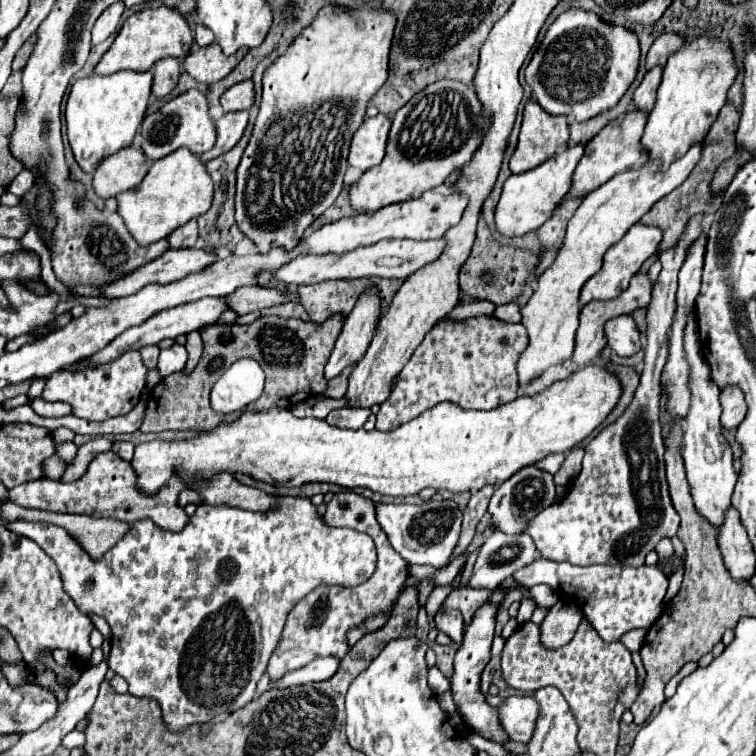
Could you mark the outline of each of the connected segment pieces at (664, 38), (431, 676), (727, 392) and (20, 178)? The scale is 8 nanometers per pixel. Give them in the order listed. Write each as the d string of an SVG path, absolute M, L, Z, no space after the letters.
M664 33L664 35L660 35L652 43L652 47L650 47L648 55L646 55L646 69L650 71L654 65L664 67L666 61L668 61L668 57L674 55L682 45L684 45L684 39L680 35L676 35L676 33Z
M430 667L428 669L428 683L430 683L430 689L438 695L442 695L444 691L450 689L450 681L440 673L438 667Z
M726 387L720 393L720 405L722 405L722 427L724 429L736 429L740 421L746 415L746 403L744 403L744 393L738 387Z
M24 169L22 173L18 173L18 175L14 177L14 181L10 183L8 191L14 191L16 195L26 195L26 193L34 187L34 181L36 181L34 173L32 173L30 169Z

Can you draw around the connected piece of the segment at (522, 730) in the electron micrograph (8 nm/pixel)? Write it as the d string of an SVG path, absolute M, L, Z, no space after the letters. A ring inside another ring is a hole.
M508 697L498 707L498 719L512 741L530 739L534 727L534 717L538 715L538 705L532 697Z

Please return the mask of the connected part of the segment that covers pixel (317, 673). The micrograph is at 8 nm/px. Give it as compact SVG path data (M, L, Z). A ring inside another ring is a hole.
M322 657L322 659L314 659L312 663L308 663L302 669L290 671L286 673L282 679L272 681L270 689L284 689L284 687L294 687L294 685L306 685L306 683L314 683L314 681L322 681L322 679L330 679L334 675L334 671L338 669L340 659L336 657Z

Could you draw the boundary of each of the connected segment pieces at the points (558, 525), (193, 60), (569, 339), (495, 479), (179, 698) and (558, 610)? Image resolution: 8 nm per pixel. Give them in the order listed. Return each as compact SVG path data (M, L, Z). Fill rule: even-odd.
M694 215L688 225L686 233L682 233L682 241L674 249L668 249L666 253L660 253L658 259L662 263L660 277L652 289L652 301L646 307L646 357L644 357L644 369L640 375L640 385L636 389L634 401L630 407L618 417L612 425L604 427L588 445L586 455L582 461L580 475L572 481L572 489L568 495L560 501L550 505L548 509L540 511L534 519L526 523L526 533L534 539L540 555L544 559L552 561L568 561L572 565L630 565L630 567L642 567L644 557L656 547L656 543L662 537L674 537L680 525L680 517L672 505L666 475L664 475L664 441L660 437L662 427L658 421L660 413L660 377L662 369L668 361L668 341L670 341L670 327L676 313L676 291L678 291L678 271L684 261L684 253L688 245L702 233L702 215Z
M212 43L208 47L200 47L184 59L184 71L190 73L200 83L218 83L224 79L248 53L248 49L238 49L234 55L226 57L222 49Z
M694 145L684 157L674 161L666 171L662 173L646 173L646 165L636 171L624 171L614 175L608 183L600 185L592 193L588 193L580 207L576 209L574 217L568 223L564 243L552 261L552 265L538 277L538 287L534 295L528 299L528 303L520 309L522 313L522 325L528 331L528 347L518 359L516 371L518 371L518 385L524 387L532 379L540 377L546 369L554 365L562 365L572 357L574 351L574 333L578 329L578 295L582 285L600 271L604 253L618 243L624 233L640 221L644 213L650 211L650 207L674 191L678 185L684 183L684 179L690 175L694 165L700 157L700 145Z
M610 349L602 351L602 363L586 365L572 373L570 377L552 383L542 393L530 397L516 397L514 401L500 405L492 411L472 411L462 409L452 401L444 401L434 405L432 409L424 411L420 417L412 419L410 423L382 433L378 429L366 431L362 429L340 429L328 425L324 419L314 417L294 417L288 409L272 409L266 413L250 413L246 411L238 421L230 425L220 425L214 431L200 433L200 437L190 441L150 441L136 447L130 465L138 473L138 487L144 493L156 493L172 475L178 471L186 481L192 481L196 475L210 477L216 471L242 471L250 473L260 481L278 483L278 485L292 485L300 487L302 483L322 481L322 483L336 483L348 489L354 487L368 487L376 493L390 495L390 497L406 497L420 493L426 487L436 491L480 491L484 485L502 485L508 477L512 477L518 469L532 465L544 459L550 453L566 453L584 441L618 405L622 397L622 383L618 375L608 369L610 363Z
M276 497L276 507L270 509L270 511L264 511L264 513L246 511L246 509L230 507L230 505L206 505L206 503L202 503L202 505L198 505L196 513L190 517L188 525L182 531L176 531L176 533L160 529L152 519L146 517L146 519L132 523L128 533L124 533L124 537L112 549L108 549L100 559L92 559L70 533L66 533L62 527L56 527L56 525L16 521L16 523L8 525L8 529L12 529L18 535L34 539L54 559L54 563L58 565L58 571L62 575L62 583L64 583L66 593L74 599L76 607L84 615L100 615L108 621L108 625L112 629L112 651L110 651L110 661L108 661L110 669L128 681L128 685L130 685L128 691L132 695L152 697L160 703L162 717L164 717L166 725L170 727L170 731L184 729L192 723L206 723L220 713L234 713L234 711L242 709L244 705L248 705L254 699L256 683L262 677L262 673L266 671L268 659L270 659L276 643L280 641L280 633L282 633L282 627L286 623L290 609L306 593L310 593L310 589L316 589L318 585L356 587L356 585L364 583L366 579L372 577L372 573L376 569L376 559L378 559L376 549L374 549L374 541L372 541L370 535L354 531L354 529L338 529L338 527L326 525L324 519L318 515L318 507L310 501L310 497ZM88 579L94 581L90 591L84 589L84 583Z
M560 599L548 611L546 619L540 625L542 645L550 649L566 645L574 637L580 621L582 621L582 609L570 599Z

